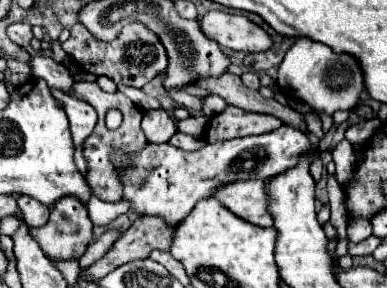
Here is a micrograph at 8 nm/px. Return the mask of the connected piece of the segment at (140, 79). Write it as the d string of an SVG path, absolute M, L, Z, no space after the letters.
M76 23L70 29L70 37L68 41L62 43L62 49L76 61L80 63L80 67L88 73L94 75L108 75L112 77L118 85L132 85L132 87L142 87L146 85L154 75L158 75L162 69L166 69L168 65L168 55L164 45L160 43L158 35L154 31L150 31L146 25L142 23L130 23L122 29L122 33L118 35L118 39L114 39L112 43L102 43L98 39L94 39L94 35L82 25Z

